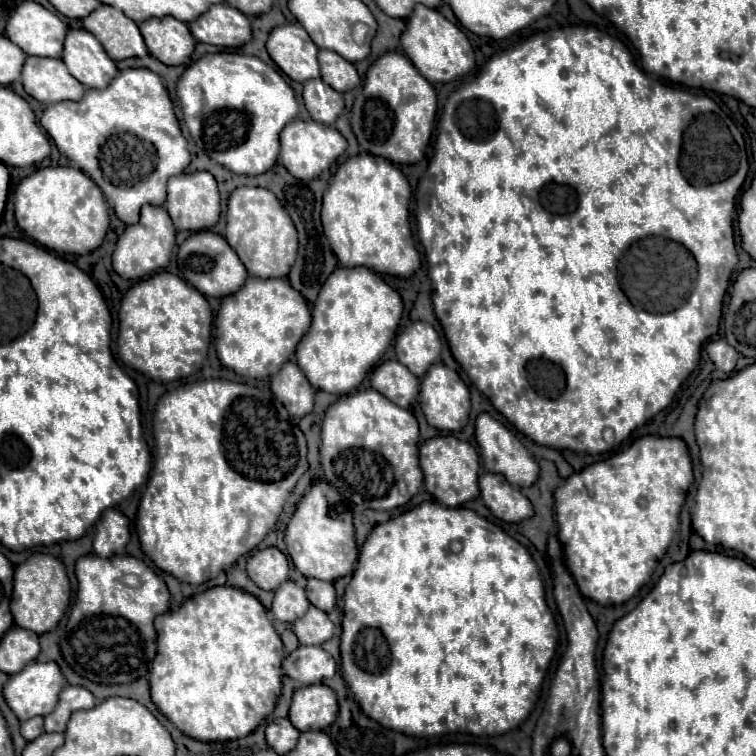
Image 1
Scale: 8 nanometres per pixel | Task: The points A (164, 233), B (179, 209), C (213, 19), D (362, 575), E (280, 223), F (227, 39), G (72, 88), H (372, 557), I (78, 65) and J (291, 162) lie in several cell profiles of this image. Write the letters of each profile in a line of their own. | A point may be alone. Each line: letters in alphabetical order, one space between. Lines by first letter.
A
B
C F
D H
E
G
I
J

